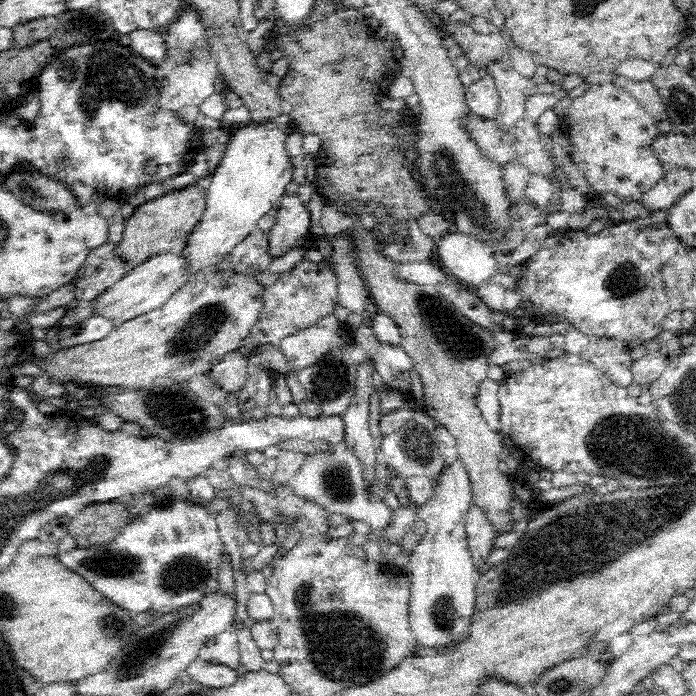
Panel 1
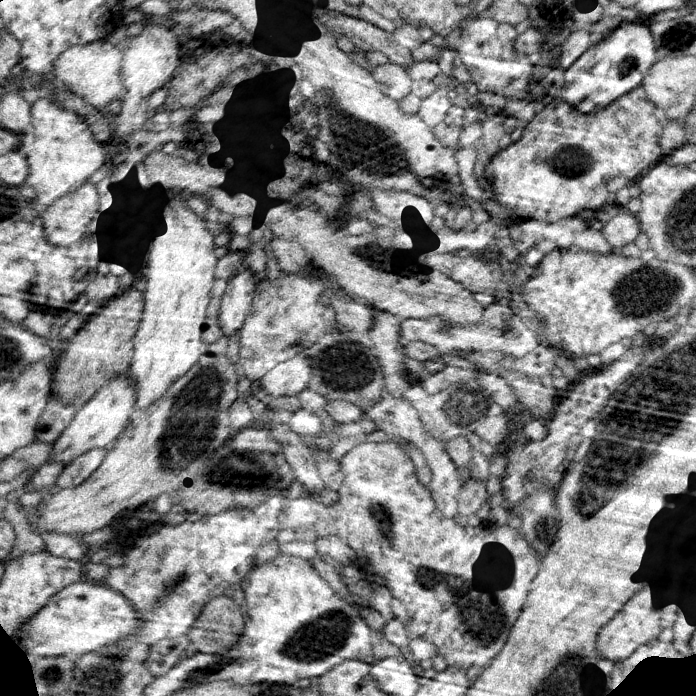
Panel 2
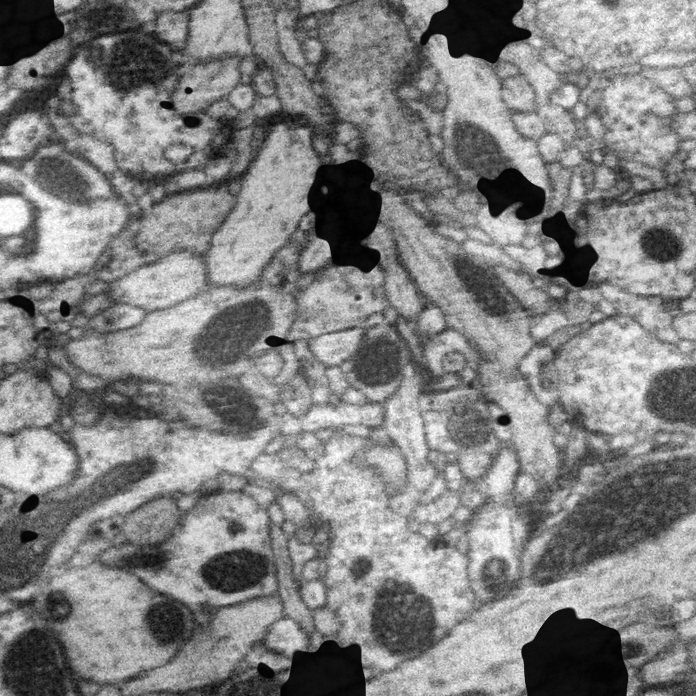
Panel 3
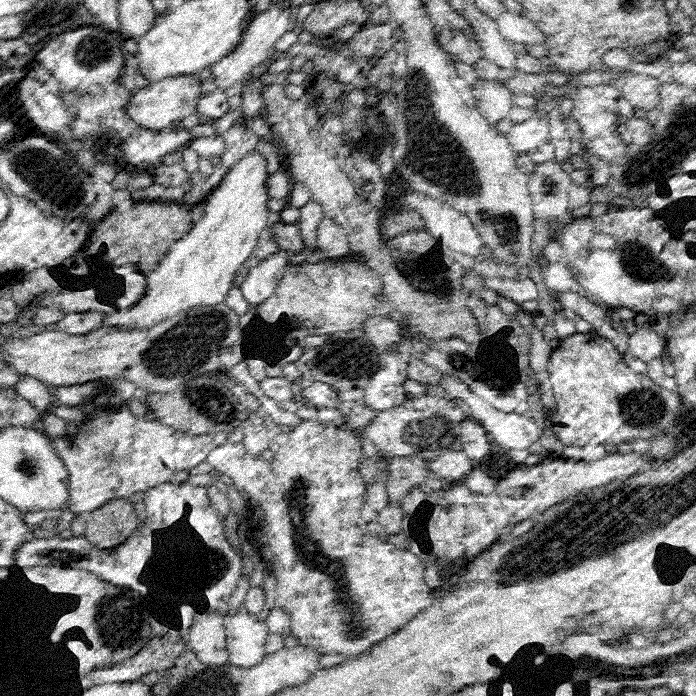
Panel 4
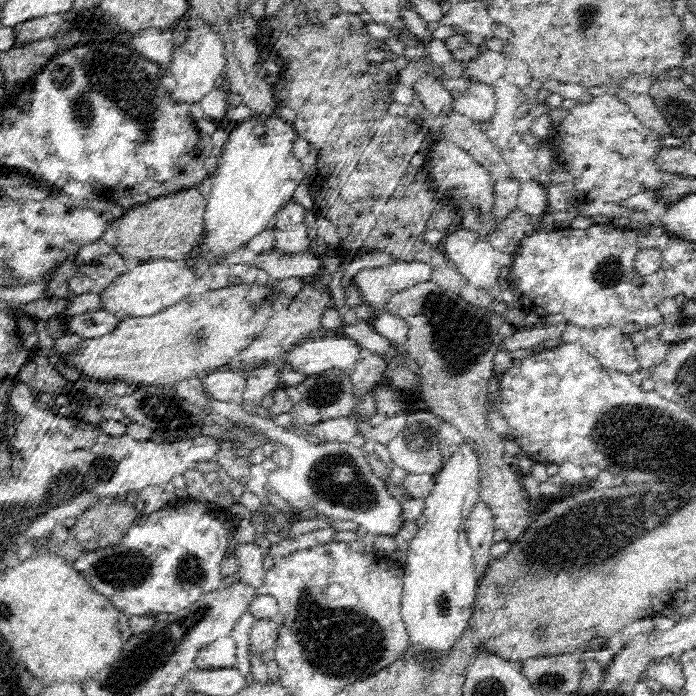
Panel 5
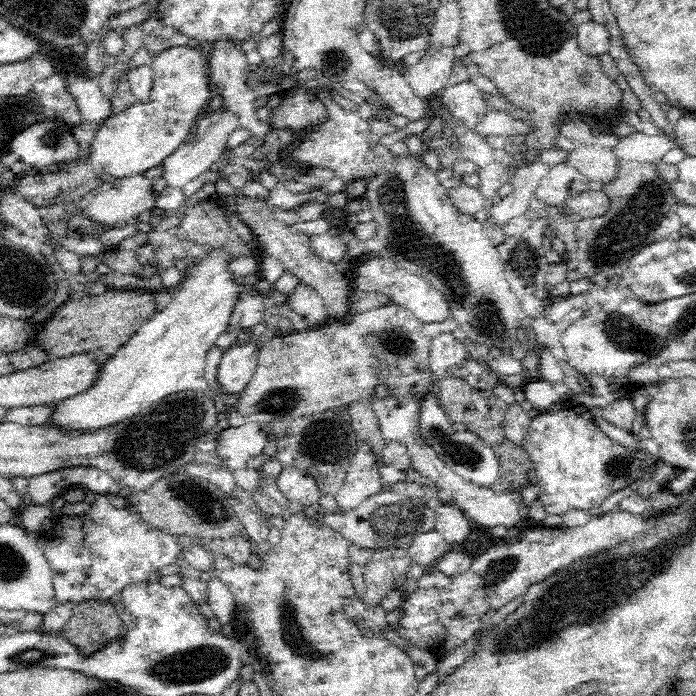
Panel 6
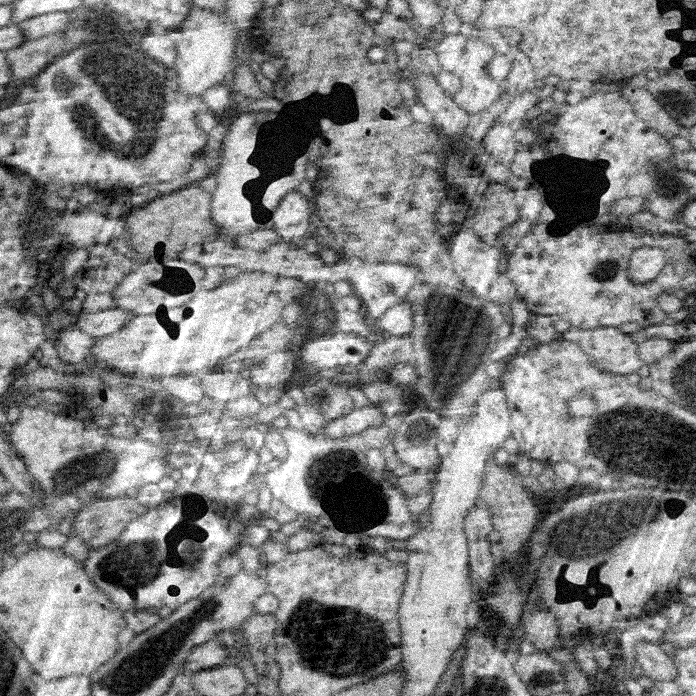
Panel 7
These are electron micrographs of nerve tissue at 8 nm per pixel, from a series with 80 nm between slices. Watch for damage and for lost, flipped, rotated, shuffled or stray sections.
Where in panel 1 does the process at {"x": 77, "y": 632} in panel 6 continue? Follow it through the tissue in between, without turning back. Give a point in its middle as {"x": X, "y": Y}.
{"x": 97, "y": 524}

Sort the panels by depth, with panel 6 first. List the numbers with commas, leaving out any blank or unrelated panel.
6, 4, 2, 3, 1, 5, 7

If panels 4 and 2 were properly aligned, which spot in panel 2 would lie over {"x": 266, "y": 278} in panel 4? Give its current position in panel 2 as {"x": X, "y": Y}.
{"x": 234, "y": 312}

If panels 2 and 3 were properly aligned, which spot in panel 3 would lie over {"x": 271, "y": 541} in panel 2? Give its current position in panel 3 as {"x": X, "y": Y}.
{"x": 236, "y": 479}

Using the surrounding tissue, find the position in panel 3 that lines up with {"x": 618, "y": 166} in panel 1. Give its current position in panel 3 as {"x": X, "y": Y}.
{"x": 645, "y": 142}

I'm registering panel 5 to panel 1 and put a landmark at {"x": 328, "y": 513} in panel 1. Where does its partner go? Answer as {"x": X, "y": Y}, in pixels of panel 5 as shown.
{"x": 327, "y": 512}

